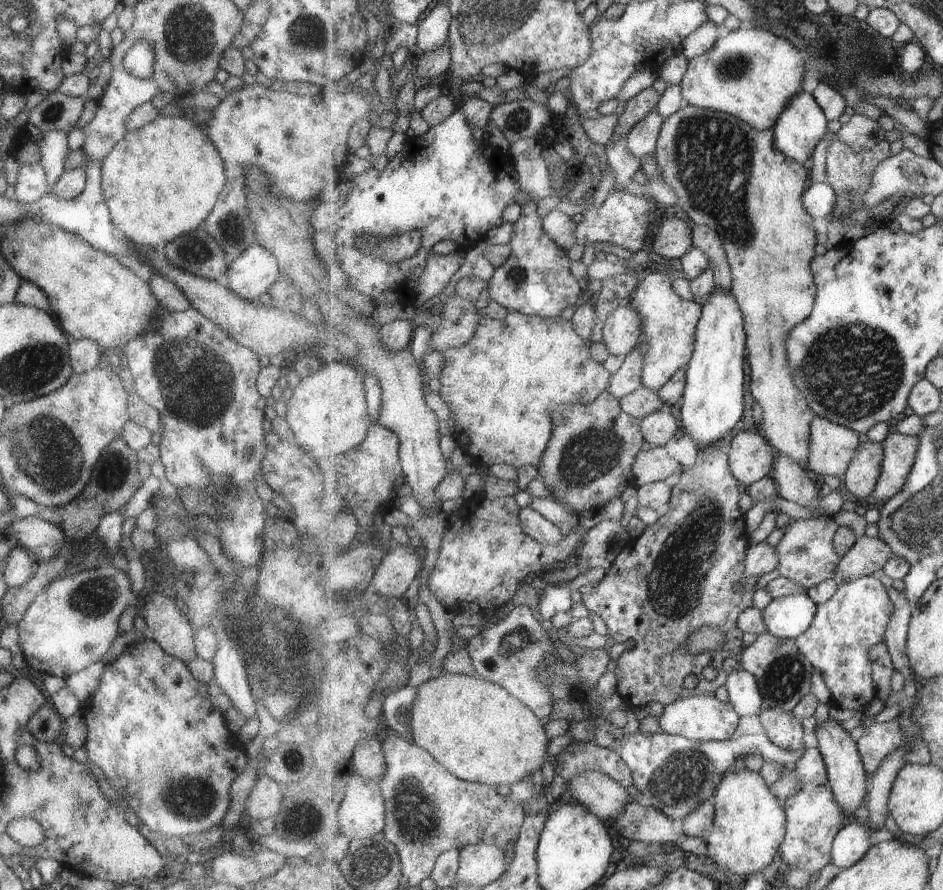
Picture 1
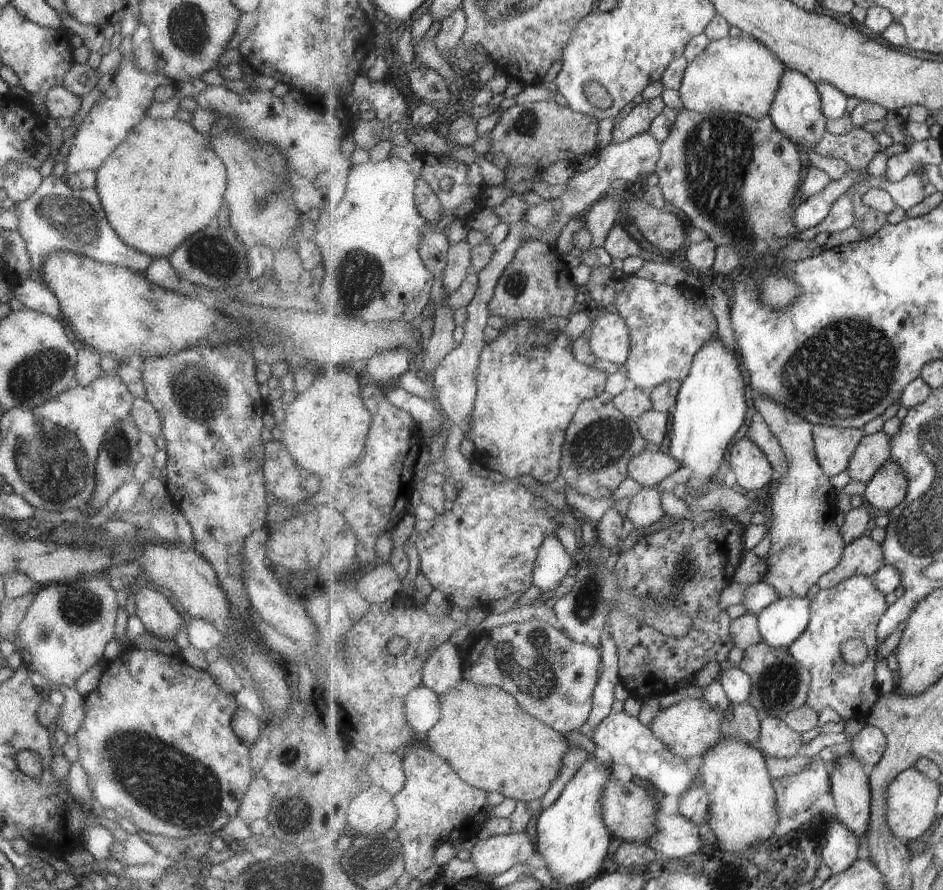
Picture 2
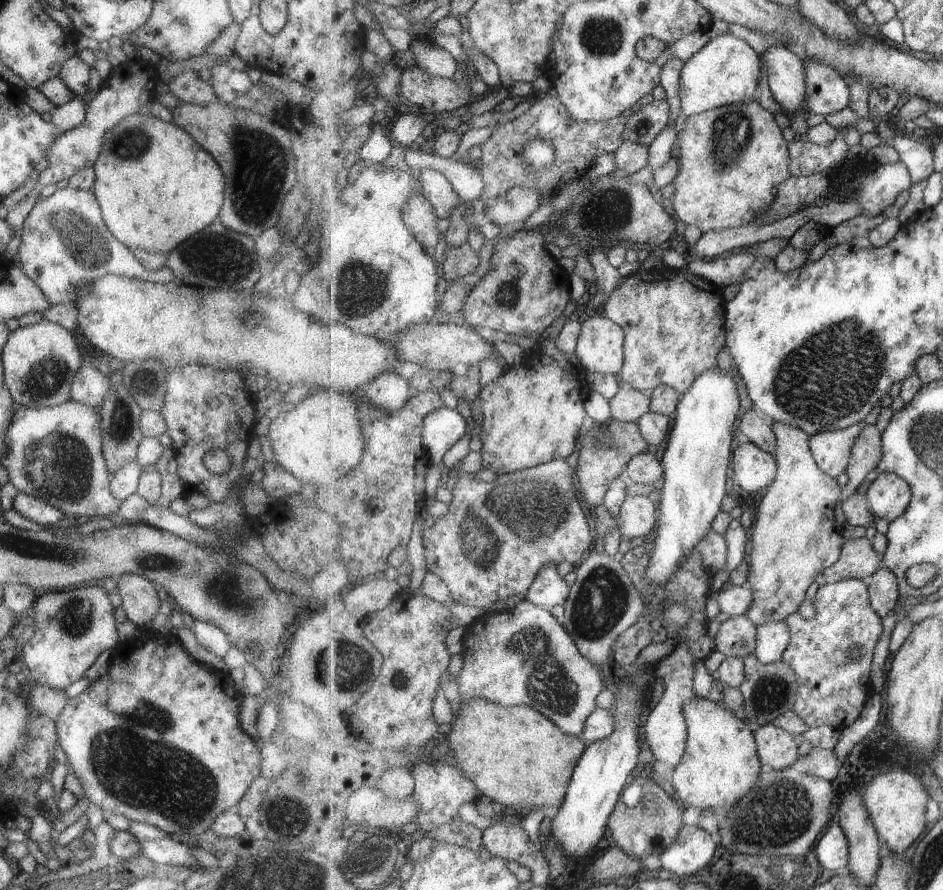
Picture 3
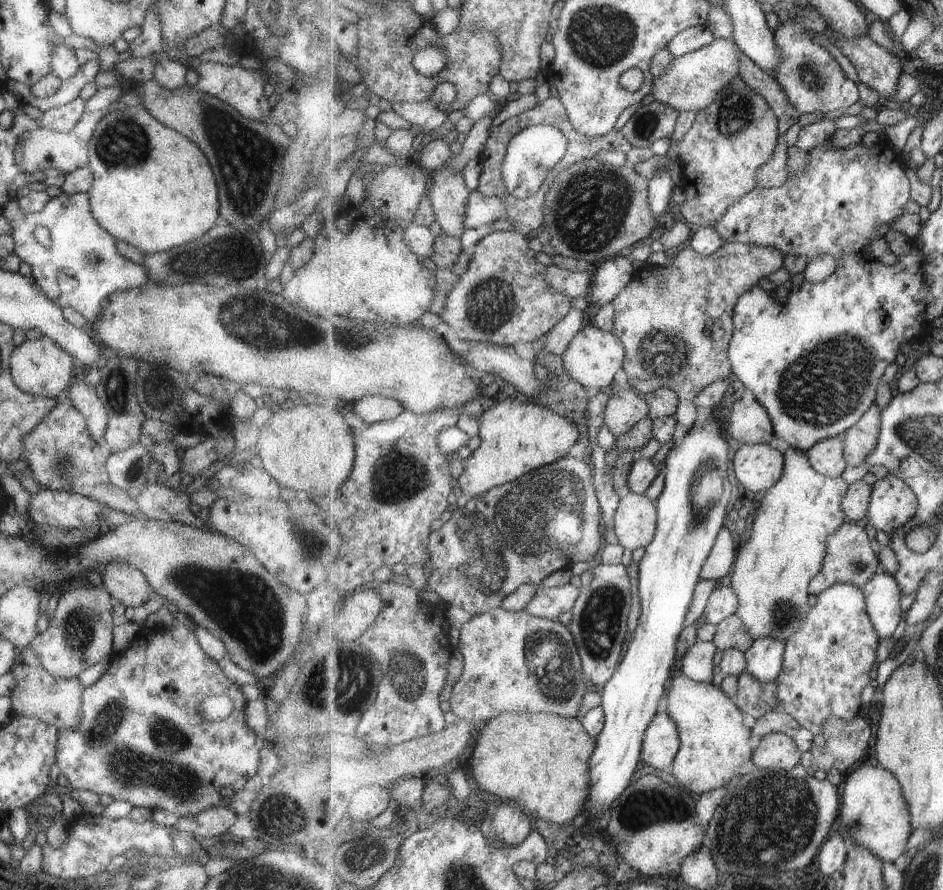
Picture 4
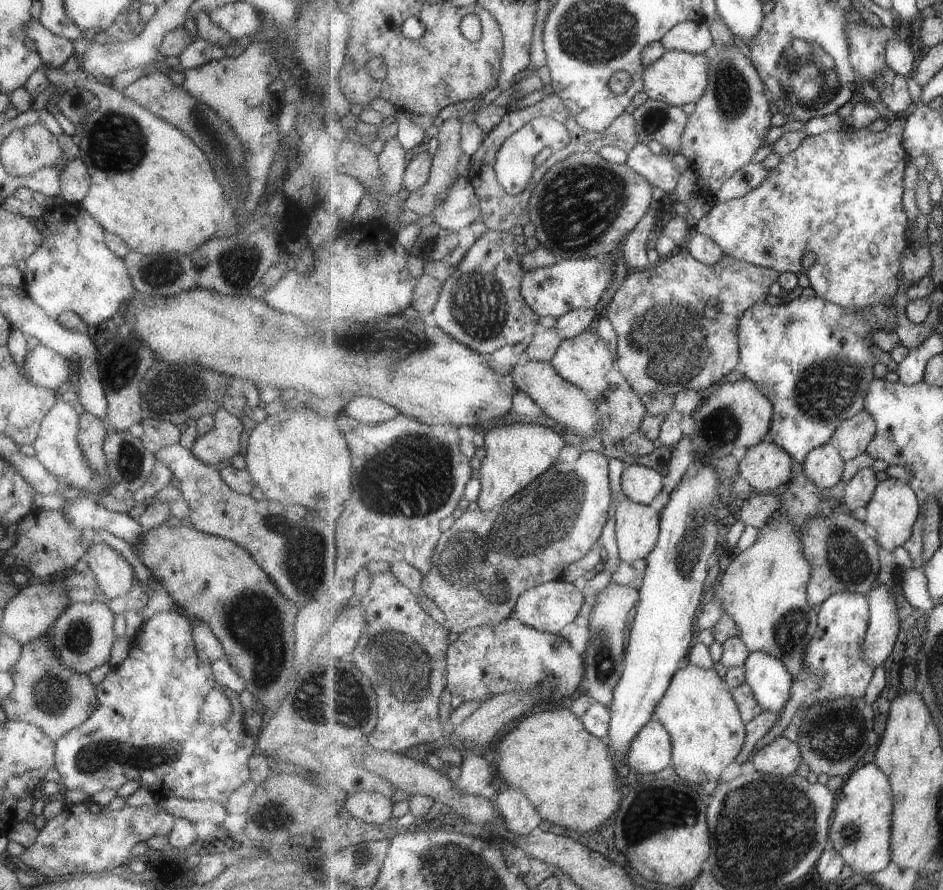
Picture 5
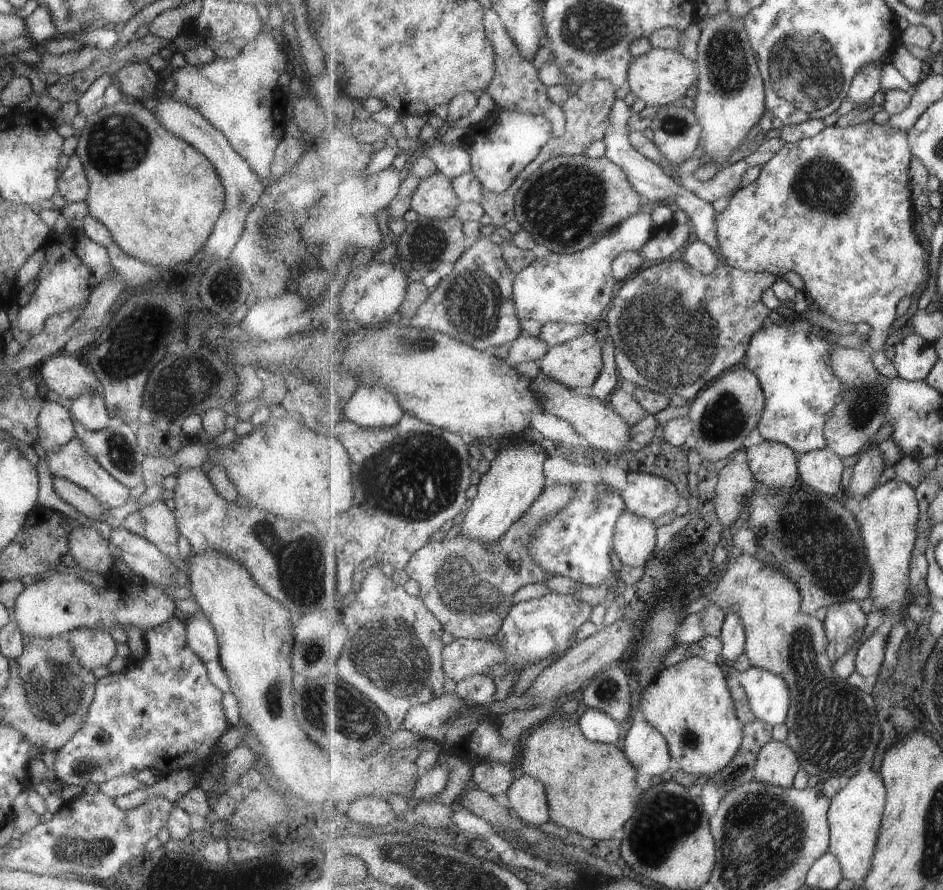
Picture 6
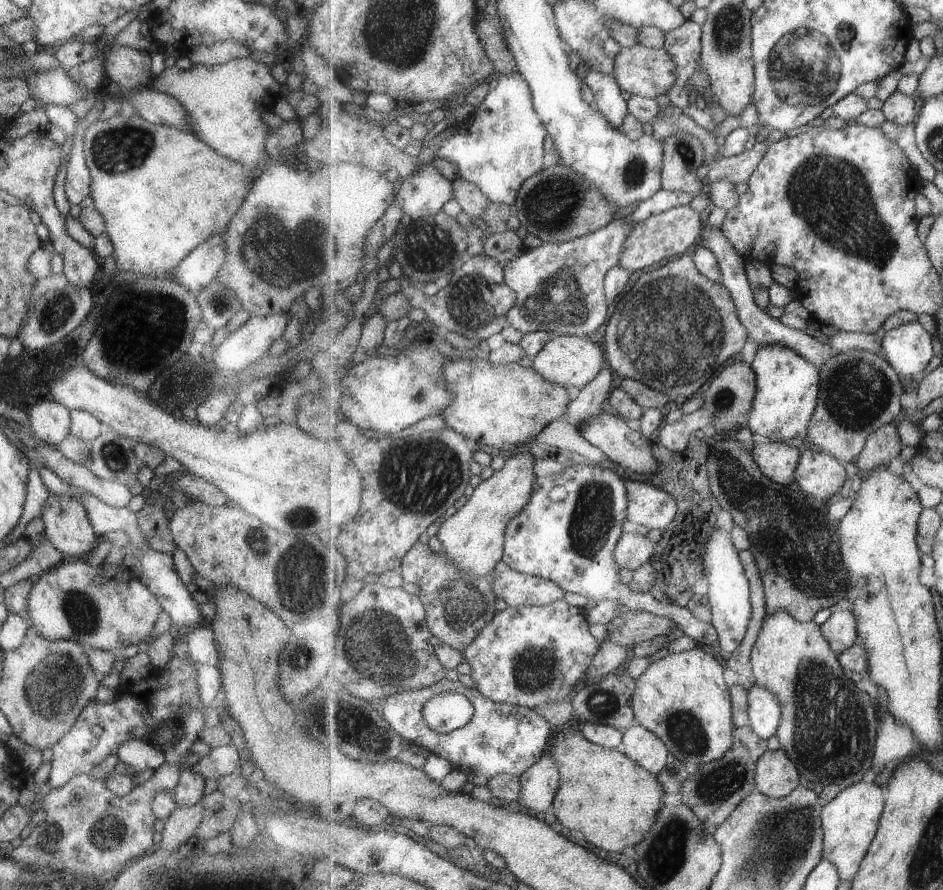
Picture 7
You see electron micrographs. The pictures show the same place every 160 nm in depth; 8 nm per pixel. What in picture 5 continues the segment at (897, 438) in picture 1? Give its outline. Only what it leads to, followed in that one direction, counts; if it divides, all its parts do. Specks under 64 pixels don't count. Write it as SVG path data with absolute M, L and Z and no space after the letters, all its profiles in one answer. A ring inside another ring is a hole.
M889 477L879 483L871 502L866 506L865 523L877 537L879 546L894 553L911 540L915 532L915 524L921 518L921 511L921 502L919 503L915 490L911 490L909 484Z

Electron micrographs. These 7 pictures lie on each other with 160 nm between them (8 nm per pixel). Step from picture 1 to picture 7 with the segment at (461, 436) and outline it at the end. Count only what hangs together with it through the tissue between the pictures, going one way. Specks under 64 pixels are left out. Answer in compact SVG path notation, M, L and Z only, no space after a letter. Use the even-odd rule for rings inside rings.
M529 452L508 454L505 466L478 485L462 508L451 512L439 523L438 539L457 568L471 572L473 576L487 576L496 571L504 556L507 524L523 512L535 490L536 462Z

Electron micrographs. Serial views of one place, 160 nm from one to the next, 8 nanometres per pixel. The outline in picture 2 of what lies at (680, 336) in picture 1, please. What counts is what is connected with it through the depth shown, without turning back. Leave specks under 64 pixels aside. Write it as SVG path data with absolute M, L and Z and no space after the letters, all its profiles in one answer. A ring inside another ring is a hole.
M631 274L626 289L617 295L614 303L617 312L621 313L630 324L632 332L632 347L630 358L622 369L628 374L634 386L643 390L653 390L661 383L680 380L683 382L690 375L695 355L718 334L718 317L704 301L703 291L688 286L675 288L654 280L638 277Z

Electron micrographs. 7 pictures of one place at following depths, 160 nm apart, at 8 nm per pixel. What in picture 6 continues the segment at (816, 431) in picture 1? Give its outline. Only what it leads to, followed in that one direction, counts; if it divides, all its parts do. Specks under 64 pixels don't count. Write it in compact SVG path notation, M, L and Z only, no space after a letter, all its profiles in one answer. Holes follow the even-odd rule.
M829 448L803 454L798 458L800 478L805 485L833 498L843 490L841 478L848 463Z

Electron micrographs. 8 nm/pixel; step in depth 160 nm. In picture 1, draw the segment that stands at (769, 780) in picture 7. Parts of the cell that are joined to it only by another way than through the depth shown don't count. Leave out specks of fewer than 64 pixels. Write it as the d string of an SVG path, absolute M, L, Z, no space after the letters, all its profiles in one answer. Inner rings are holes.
M765 707L760 714L760 723L775 746L789 752L805 748L805 728L792 712L779 712L775 708Z

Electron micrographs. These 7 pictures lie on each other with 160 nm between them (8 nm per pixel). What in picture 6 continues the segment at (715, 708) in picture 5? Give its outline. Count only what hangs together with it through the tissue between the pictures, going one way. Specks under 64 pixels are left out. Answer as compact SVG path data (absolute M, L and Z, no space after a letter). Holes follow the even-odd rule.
M701 655L685 658L679 664L659 670L650 684L643 688L640 703L645 721L666 737L672 760L687 774L698 778L702 775L717 774L731 764L731 760L735 759L742 748L744 725L737 716L737 707L727 686L725 672L719 664L711 664L701 658Z

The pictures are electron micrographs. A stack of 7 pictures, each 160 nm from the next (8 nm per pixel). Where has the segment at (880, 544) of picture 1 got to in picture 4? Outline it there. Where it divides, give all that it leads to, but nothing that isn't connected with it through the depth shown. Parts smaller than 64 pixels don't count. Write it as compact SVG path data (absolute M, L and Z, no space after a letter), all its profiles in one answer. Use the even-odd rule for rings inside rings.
M847 520L837 532L827 538L825 564L822 572L819 572L819 575L810 583L810 594L818 597L827 591L827 588L843 583L855 584L863 589L865 584L876 576L879 563L880 559L871 546L871 538L865 532L864 525Z

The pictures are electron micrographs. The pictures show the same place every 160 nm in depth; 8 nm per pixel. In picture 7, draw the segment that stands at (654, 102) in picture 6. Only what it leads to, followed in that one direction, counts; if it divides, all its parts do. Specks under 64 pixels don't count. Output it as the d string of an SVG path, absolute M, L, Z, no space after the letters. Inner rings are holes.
M642 45L633 48L621 48L615 58L615 79L621 89L631 96L659 99L667 95L669 88L677 82L678 68L671 54L665 49L651 49Z

